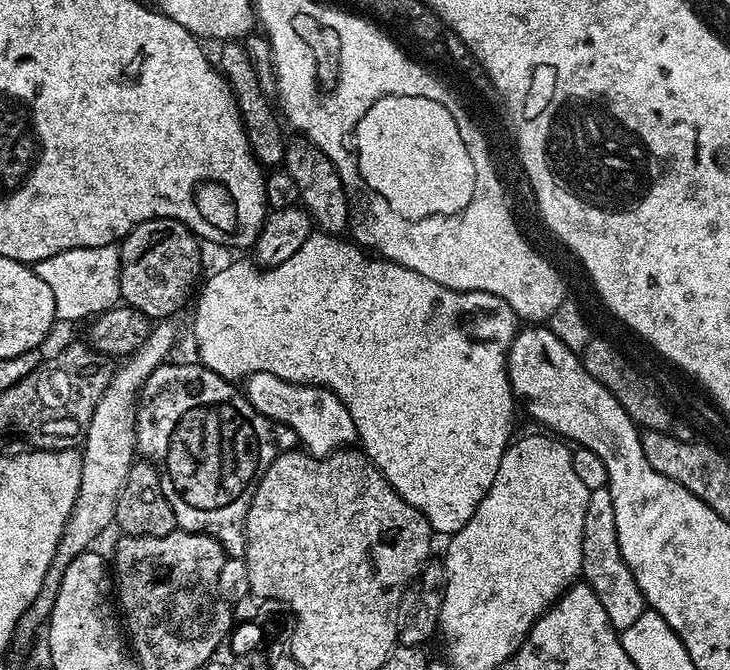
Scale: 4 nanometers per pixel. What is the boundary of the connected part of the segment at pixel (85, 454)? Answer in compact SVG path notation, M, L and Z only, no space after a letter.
M168 318L159 321L152 331L149 332L146 342L142 342L139 348L121 363L124 364L121 368L119 365L113 371L110 378L110 386L106 386L106 390L94 410L94 418L90 418L90 430L86 434L82 445L82 482L78 488L76 505L70 514L66 530L60 539L58 550L50 564L50 570L46 570L46 578L42 584L42 590L38 592L38 598L34 598L34 602L20 619L19 631L21 633L32 632L31 634L36 634L47 625L48 617L52 615L54 598L58 598L58 586L62 582L66 566L70 566L70 562L74 562L74 558L78 558L78 554L89 551L95 545L92 543L108 527L110 529L113 527L116 519L116 507L118 506L118 494L122 494L122 486L126 486L126 474L130 474L133 463L138 456L136 451L136 405L140 398L140 387L144 385L146 378L150 378L150 374L154 374L154 370L158 370L160 364L165 363L171 357L168 355L171 354L172 347L176 344L176 328L172 323L173 321Z

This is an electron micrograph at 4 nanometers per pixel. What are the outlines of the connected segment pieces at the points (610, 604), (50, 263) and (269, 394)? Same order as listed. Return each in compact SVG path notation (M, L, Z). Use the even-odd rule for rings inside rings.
M608 487L594 489L589 494L589 506L586 508L586 526L582 526L582 566L583 583L591 586L598 594L598 602L606 609L606 618L610 618L612 627L622 630L631 626L646 610L642 590L622 558L618 546L618 526L614 526L614 498L610 498Z
M116 244L71 248L62 254L54 254L45 260L39 260L34 267L38 278L42 278L42 282L46 282L46 286L50 286L50 291L54 294L57 321L87 321L121 303L120 250Z
M265 372L247 377L246 384L246 395L254 410L258 410L267 420L290 426L303 451L311 456L329 456L331 452L347 449L357 443L358 429L354 426L352 412L346 410L343 399L335 396L330 389L317 388L314 384L286 382Z

